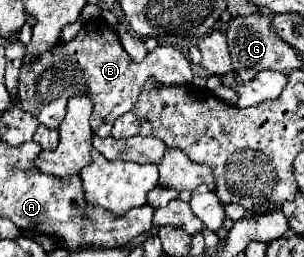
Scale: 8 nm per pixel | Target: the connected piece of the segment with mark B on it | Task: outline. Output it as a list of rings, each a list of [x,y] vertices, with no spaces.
[[[86,22],[84,28],[78,32],[78,36],[70,42],[58,42],[54,48],[50,48],[50,52],[44,52],[42,56],[38,56],[38,60],[34,60],[34,64],[26,64],[26,68],[20,70],[20,78],[18,78],[18,102],[20,108],[24,112],[30,112],[34,118],[38,118],[40,124],[44,124],[46,128],[58,128],[60,122],[64,120],[66,114],[66,102],[70,96],[80,94],[80,92],[90,92],[90,98],[94,102],[94,112],[92,112],[92,132],[98,136],[110,136],[112,124],[118,116],[126,114],[138,100],[140,90],[144,88],[144,84],[154,78],[162,84],[190,84],[192,82],[192,70],[190,70],[190,62],[186,60],[186,56],[172,48],[172,46],[158,46],[154,48],[140,64],[132,62],[130,56],[122,50],[118,36],[104,24],[104,22]]]

